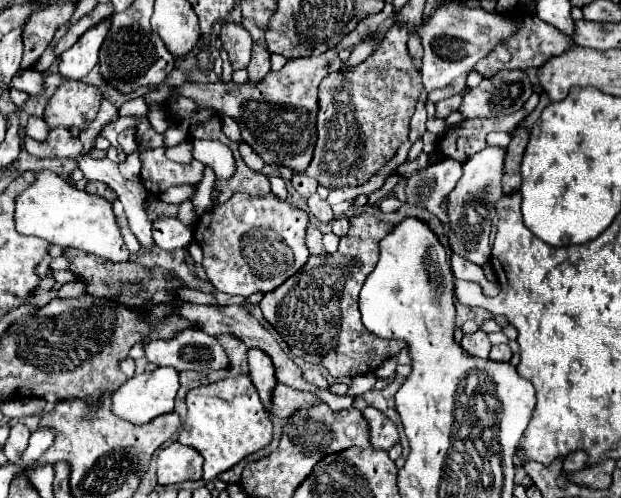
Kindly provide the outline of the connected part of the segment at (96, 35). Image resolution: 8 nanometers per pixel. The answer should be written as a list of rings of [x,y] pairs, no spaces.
[[[109,20],[99,22],[97,26],[87,30],[75,46],[71,46],[67,52],[59,56],[59,74],[67,80],[83,80],[89,74],[89,70],[97,64],[97,54],[107,32]]]

